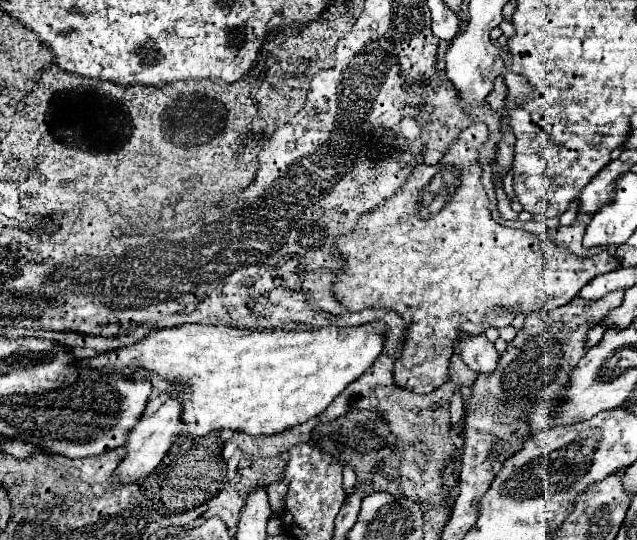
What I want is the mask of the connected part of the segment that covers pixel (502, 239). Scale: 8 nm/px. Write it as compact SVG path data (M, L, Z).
M478 122L478 124L472 124L468 126L446 150L446 154L442 156L442 160L434 166L426 166L426 164L418 164L412 168L408 180L388 198L384 200L380 206L376 206L374 210L362 214L358 218L358 224L354 226L352 232L346 232L344 236L338 238L338 242L334 242L334 258L342 258L342 268L338 270L338 278L332 286L332 292L336 296L336 300L346 306L348 312L360 312L364 308L388 308L388 310L394 310L396 314L400 314L404 318L404 322L408 324L406 328L406 336L404 336L404 350L400 354L400 358L396 360L396 366L394 366L394 384L400 386L400 388L406 388L406 390L412 390L416 394L430 394L432 390L436 390L438 386L442 386L446 380L448 380L448 362L450 362L450 356L452 356L452 348L454 344L466 334L482 334L484 330L488 328L504 328L504 326L510 326L512 320L518 316L518 314L532 314L532 312L538 312L538 310L544 310L544 308L558 308L558 306L564 306L568 304L592 278L600 276L600 274L606 274L606 272L612 272L616 270L620 264L618 264L618 258L614 256L608 256L606 250L602 250L600 254L592 256L592 258L578 258L570 252L566 252L564 248L558 248L554 246L552 242L544 242L538 246L538 238L532 236L530 232L526 230L514 230L514 228L504 228L504 226L498 226L492 218L490 218L490 210L488 210L488 196L482 188L482 182L480 182L480 174L482 174L482 168L478 164L478 148L486 142L488 138L488 128L486 124Z

